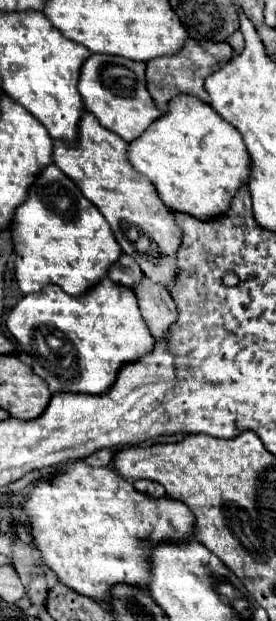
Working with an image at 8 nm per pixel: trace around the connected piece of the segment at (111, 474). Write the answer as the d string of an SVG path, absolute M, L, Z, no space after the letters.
M72 460L68 464L64 464L62 468L58 468L56 474L48 476L48 478L38 478L30 484L30 492L26 496L26 502L22 504L22 512L28 516L30 524L30 536L32 536L32 544L34 548L40 552L40 558L42 562L54 570L54 574L58 576L58 580L62 584L66 584L68 588L88 596L88 598L96 598L96 600L108 600L108 588L116 582L130 582L130 584L140 584L140 586L146 586L148 584L148 548L156 542L162 542L162 540L174 540L174 538L190 538L192 536L192 512L190 508L180 502L180 500L174 500L170 496L162 496L162 498L154 498L154 496L148 496L148 494L142 494L138 492L130 480L122 478L120 474L116 474L114 470L110 468L94 468L94 466L88 466L84 460Z

